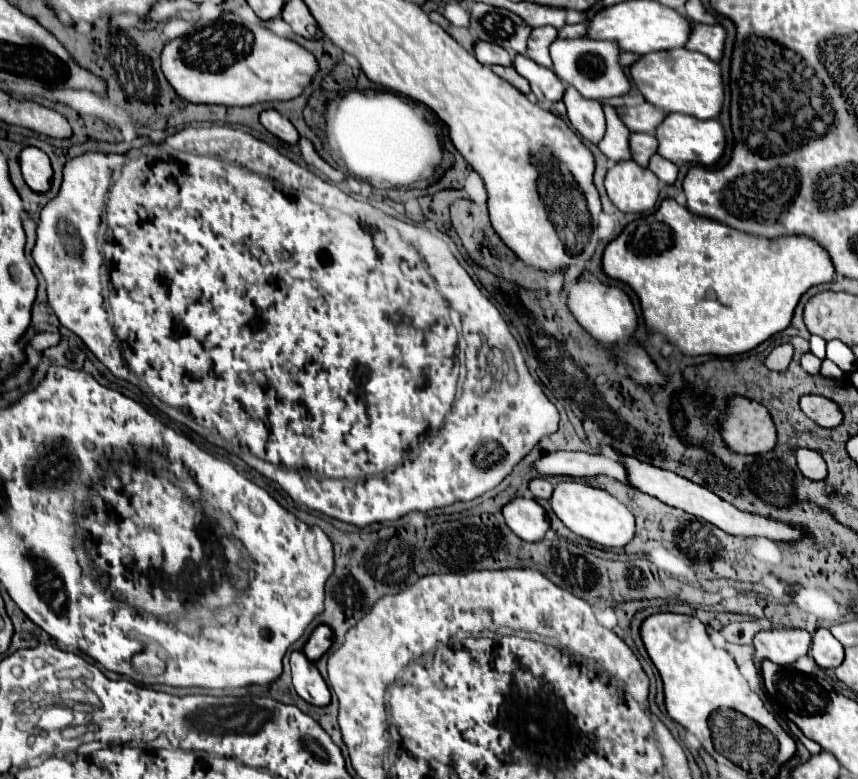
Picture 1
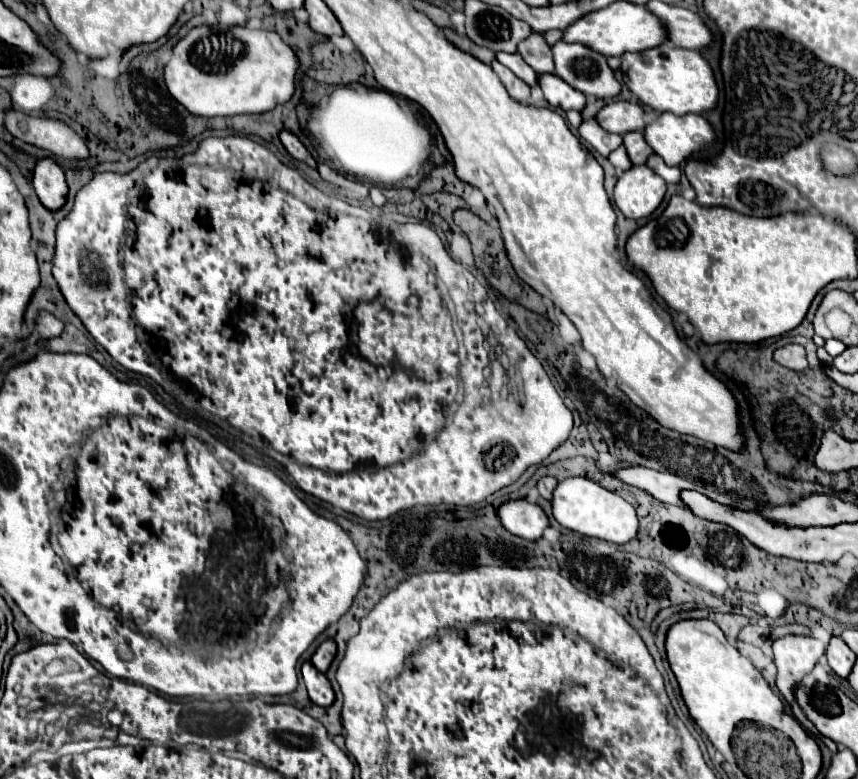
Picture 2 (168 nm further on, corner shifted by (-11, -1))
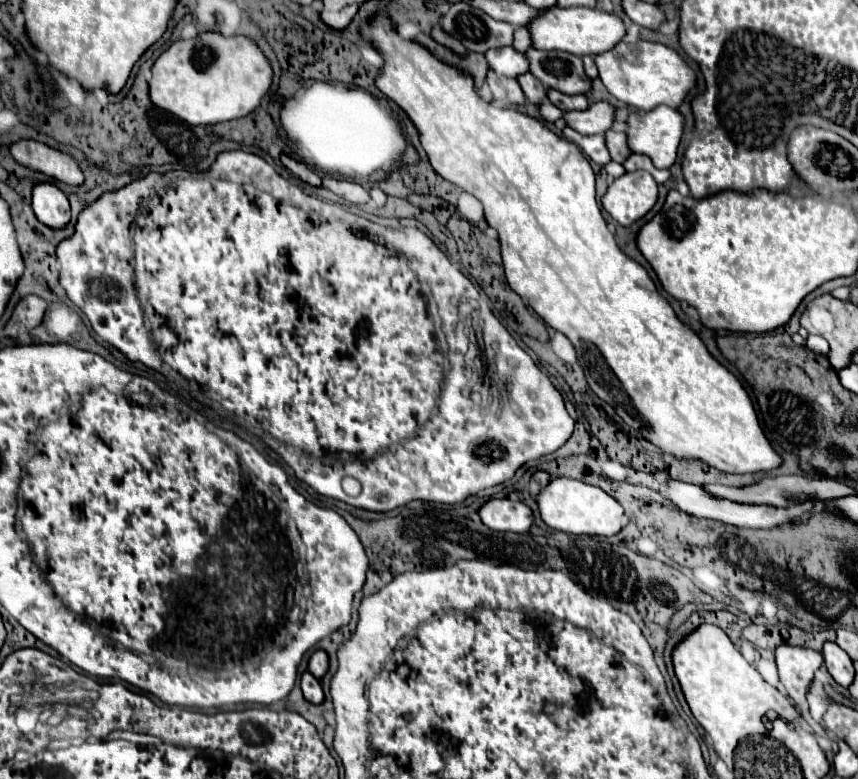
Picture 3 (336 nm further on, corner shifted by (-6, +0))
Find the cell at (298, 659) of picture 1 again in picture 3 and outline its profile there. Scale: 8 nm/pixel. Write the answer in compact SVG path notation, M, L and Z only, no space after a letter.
M308 671L302 675L300 685L302 685L302 693L304 693L306 701L310 701L314 705L318 705L318 703L324 701L324 691L320 687L320 681L316 677L312 677Z

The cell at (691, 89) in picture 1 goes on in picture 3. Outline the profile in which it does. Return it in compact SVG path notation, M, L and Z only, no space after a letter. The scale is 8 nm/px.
M640 39L636 43L620 41L614 49L596 55L594 63L600 73L598 77L602 79L608 93L614 95L618 101L640 111L652 111L658 105L668 105L676 109L696 83L694 71L684 63L684 59L674 49L652 41Z

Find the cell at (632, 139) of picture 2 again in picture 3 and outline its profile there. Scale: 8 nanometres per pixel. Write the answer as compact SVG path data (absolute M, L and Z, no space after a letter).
M612 129L610 131L606 131L606 147L608 147L608 151L610 151L610 157L612 157L612 161L618 161L618 163L622 163L632 151L628 149L628 145L626 145L626 133L614 133Z

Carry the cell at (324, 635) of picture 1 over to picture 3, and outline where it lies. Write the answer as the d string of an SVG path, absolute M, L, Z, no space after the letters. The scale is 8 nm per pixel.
M316 651L316 653L310 657L308 671L310 671L316 679L322 679L322 677L324 677L324 673L328 671L328 655L326 655L326 651Z

